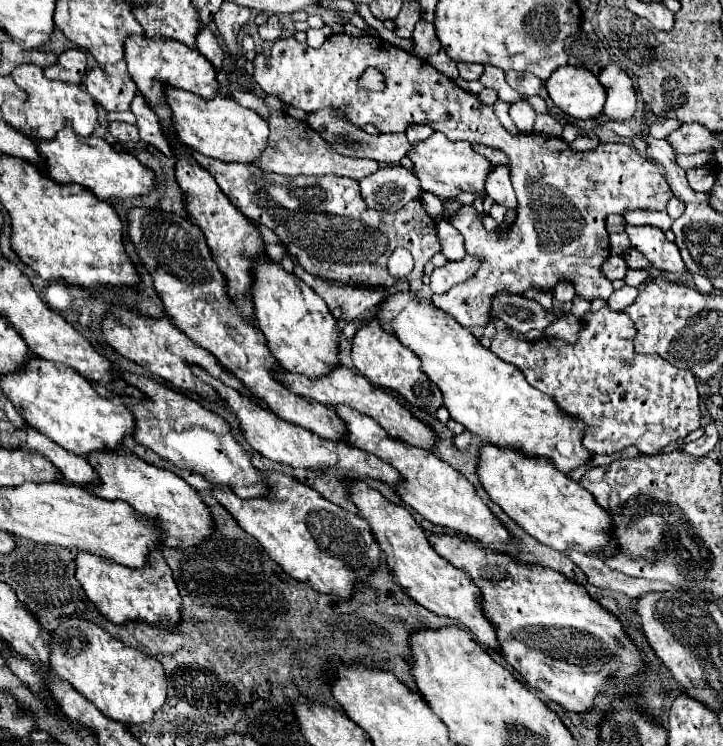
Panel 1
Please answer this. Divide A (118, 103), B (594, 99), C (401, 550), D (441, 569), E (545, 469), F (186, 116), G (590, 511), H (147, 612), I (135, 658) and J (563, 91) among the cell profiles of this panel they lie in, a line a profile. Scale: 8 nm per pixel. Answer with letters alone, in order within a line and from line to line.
A
B J
C D
E G
F
H
I

